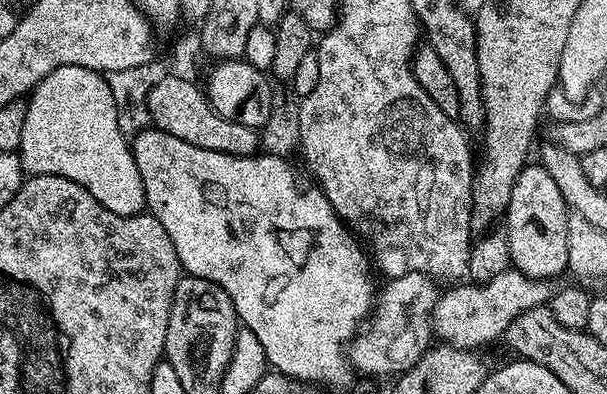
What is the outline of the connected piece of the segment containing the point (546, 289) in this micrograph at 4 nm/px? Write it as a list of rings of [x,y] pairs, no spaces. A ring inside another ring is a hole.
[[[509,270],[490,280],[460,282],[449,288],[452,288],[449,292],[439,293],[432,311],[435,339],[449,344],[451,348],[480,350],[491,340],[499,341],[518,314],[545,307],[556,292],[557,285],[552,280],[532,280],[526,274]]]

